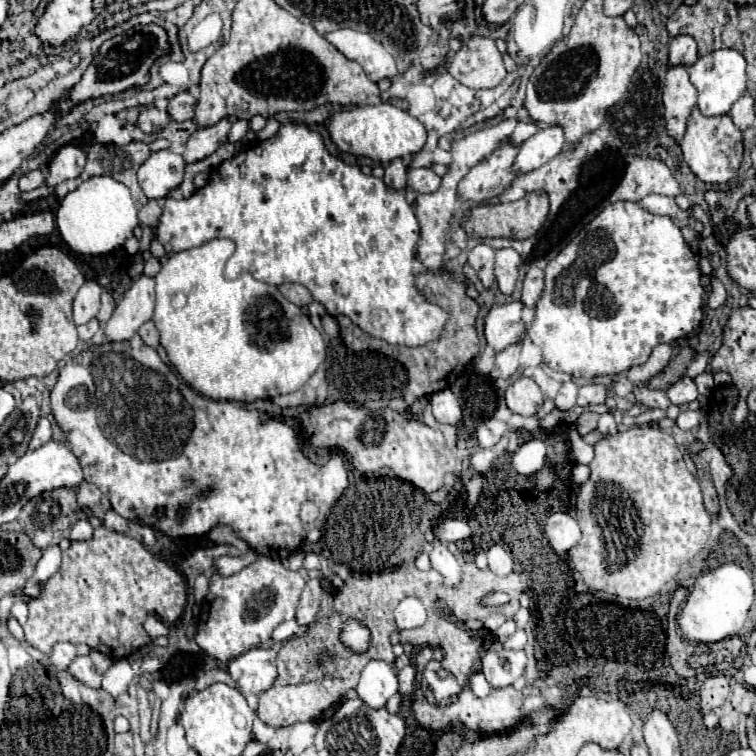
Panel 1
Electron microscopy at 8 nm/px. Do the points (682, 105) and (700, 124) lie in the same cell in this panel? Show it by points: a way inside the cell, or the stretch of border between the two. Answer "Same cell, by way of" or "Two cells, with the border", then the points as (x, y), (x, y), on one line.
Two cells, with the border (679, 144), (682, 142), (682, 139), (684, 138), (692, 109), (694, 109), (695, 106), (697, 106)

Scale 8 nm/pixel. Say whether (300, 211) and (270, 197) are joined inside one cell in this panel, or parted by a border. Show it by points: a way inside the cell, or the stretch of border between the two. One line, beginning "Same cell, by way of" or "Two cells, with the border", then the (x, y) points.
Same cell, by way of (286, 204)

